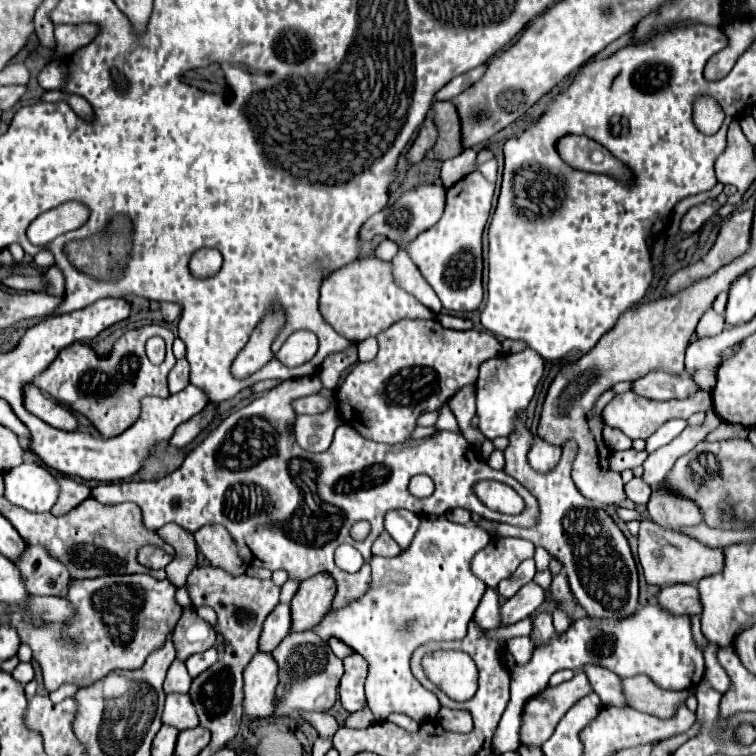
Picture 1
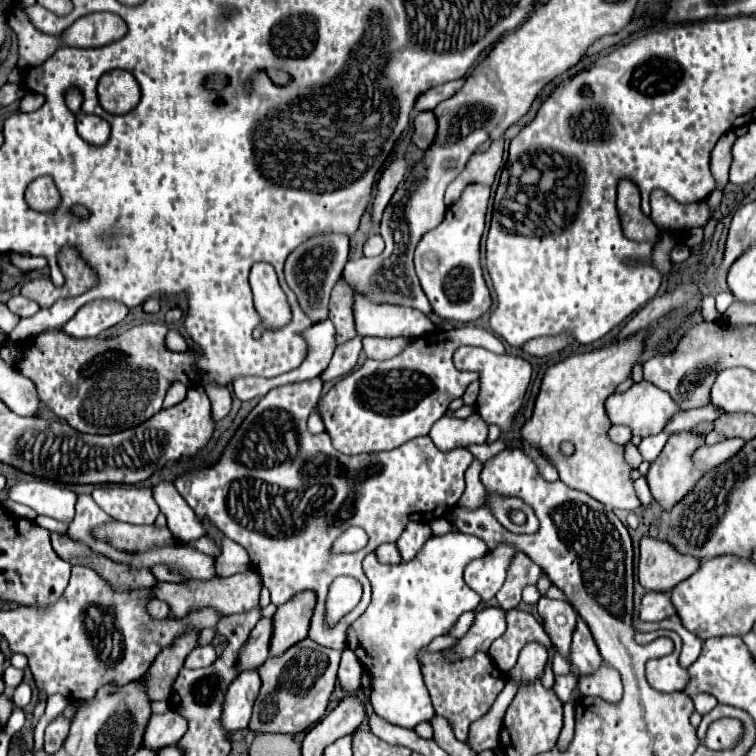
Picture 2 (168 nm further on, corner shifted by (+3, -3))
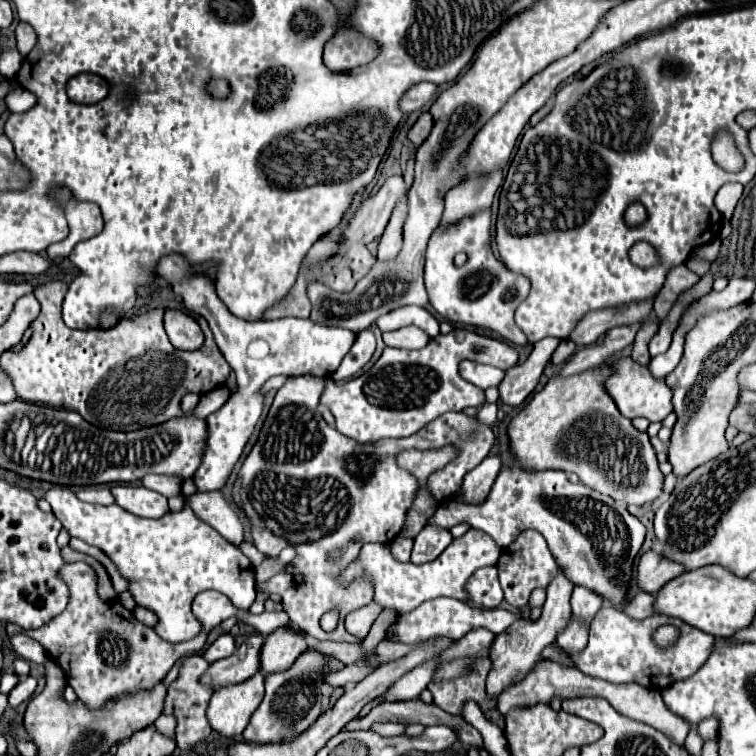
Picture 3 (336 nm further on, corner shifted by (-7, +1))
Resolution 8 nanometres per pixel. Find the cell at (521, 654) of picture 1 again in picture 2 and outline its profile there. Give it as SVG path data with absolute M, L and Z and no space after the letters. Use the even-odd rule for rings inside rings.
M510 679L506 683L506 689L498 695L496 703L488 711L488 715L478 719L476 723L472 723L468 745L474 751L484 751L484 749L496 749L498 747L498 733L500 733L500 725L502 725L502 719L504 719L504 711L512 703L516 691L518 691L518 685Z

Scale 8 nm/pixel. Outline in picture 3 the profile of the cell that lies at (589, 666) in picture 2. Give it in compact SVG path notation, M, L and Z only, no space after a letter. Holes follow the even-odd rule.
M574 587L574 593L572 593L572 611L586 619L586 623L590 623L594 619L594 615L598 613L598 609L602 607L602 597L586 587Z

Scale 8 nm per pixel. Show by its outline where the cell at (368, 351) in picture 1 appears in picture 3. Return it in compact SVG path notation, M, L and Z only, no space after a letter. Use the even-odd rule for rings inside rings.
M406 327L406 329L398 329L392 333L384 333L384 343L388 347L398 347L398 349L420 349L428 343L428 335L418 329L418 327Z

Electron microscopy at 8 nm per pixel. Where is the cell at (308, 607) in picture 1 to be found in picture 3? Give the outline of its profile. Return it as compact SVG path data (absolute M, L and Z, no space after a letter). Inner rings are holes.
M296 627L290 631L274 631L262 645L262 673L280 673L292 667L292 663L308 649L304 633Z

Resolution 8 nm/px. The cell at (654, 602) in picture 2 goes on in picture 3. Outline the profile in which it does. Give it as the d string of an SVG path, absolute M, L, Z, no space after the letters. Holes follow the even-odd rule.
M636 593L624 607L622 611L630 617L630 619L646 619L650 615L654 615L654 595L650 593Z

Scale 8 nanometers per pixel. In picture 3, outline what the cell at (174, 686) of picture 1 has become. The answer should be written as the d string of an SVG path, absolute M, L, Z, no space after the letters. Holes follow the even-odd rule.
M160 715L156 721L154 721L154 727L158 733L174 739L174 727L176 727L176 719L170 717L170 715Z

